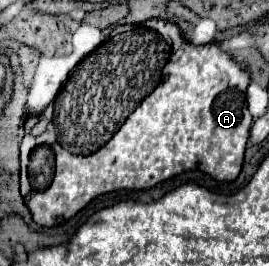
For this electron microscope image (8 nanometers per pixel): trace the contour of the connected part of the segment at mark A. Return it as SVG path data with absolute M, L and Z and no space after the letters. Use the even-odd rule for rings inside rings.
M153 18L143 24L113 26L109 40L79 62L61 94L57 94L53 104L41 114L41 118L53 118L59 148L55 178L45 192L33 192L29 178L21 178L21 194L29 192L27 208L35 222L51 228L73 218L97 196L117 190L135 190L135 186L137 190L149 190L181 172L199 170L217 182L233 182L237 172L241 172L245 144L253 124L245 104L247 86L249 74L241 70L227 52L217 44L189 44L171 22ZM103 124L121 124L117 132L107 138L105 146L101 146L101 140L105 140Z

